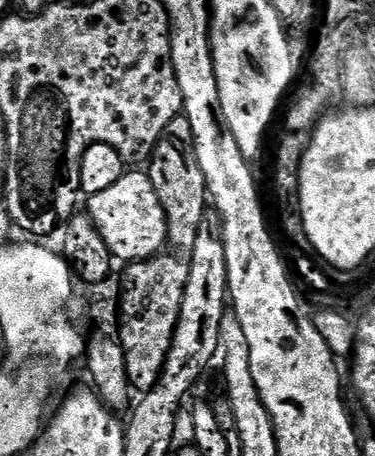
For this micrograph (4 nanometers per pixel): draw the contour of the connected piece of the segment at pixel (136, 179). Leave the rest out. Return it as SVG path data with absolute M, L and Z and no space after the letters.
M125 172L115 184L88 197L86 202L86 213L111 250L112 259L120 258L123 264L141 262L167 246L167 213L153 188L150 173Z

